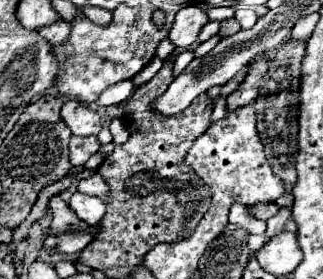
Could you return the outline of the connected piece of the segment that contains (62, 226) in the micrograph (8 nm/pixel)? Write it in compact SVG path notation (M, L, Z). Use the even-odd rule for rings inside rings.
M58 195L48 199L48 209L54 213L52 219L52 233L58 235L56 249L64 255L78 255L88 243L94 241L90 233L86 233L88 225L80 223L78 217L70 211L68 203L62 201Z

